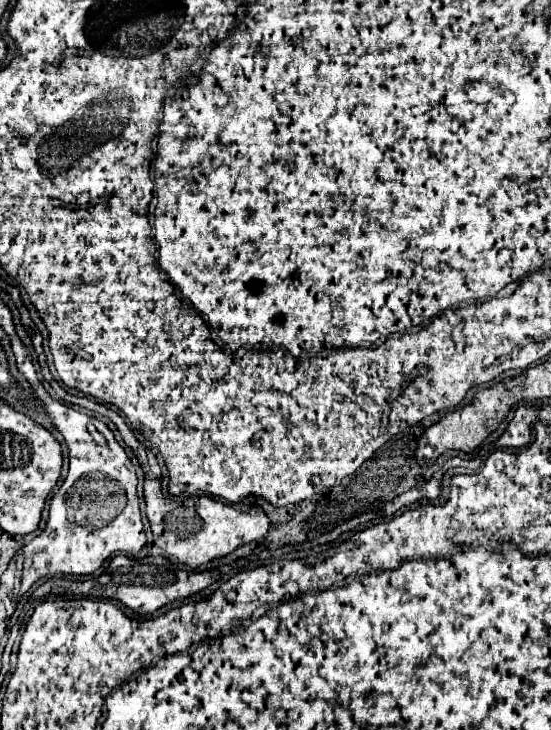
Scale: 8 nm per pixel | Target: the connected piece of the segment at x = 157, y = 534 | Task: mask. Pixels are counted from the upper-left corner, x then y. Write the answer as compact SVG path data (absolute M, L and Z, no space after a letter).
M146 449L146 463L150 469L150 477L144 481L144 501L146 501L146 517L150 521L154 543L170 557L178 559L180 563L196 569L208 561L214 561L218 557L226 557L240 545L246 545L250 541L258 541L266 535L270 523L266 513L260 507L254 507L250 511L238 511L230 505L224 505L212 497L200 497L198 515L190 513L190 509L176 509L172 507L170 499L164 497L160 491L160 465L156 461L156 455L152 455L150 449Z

